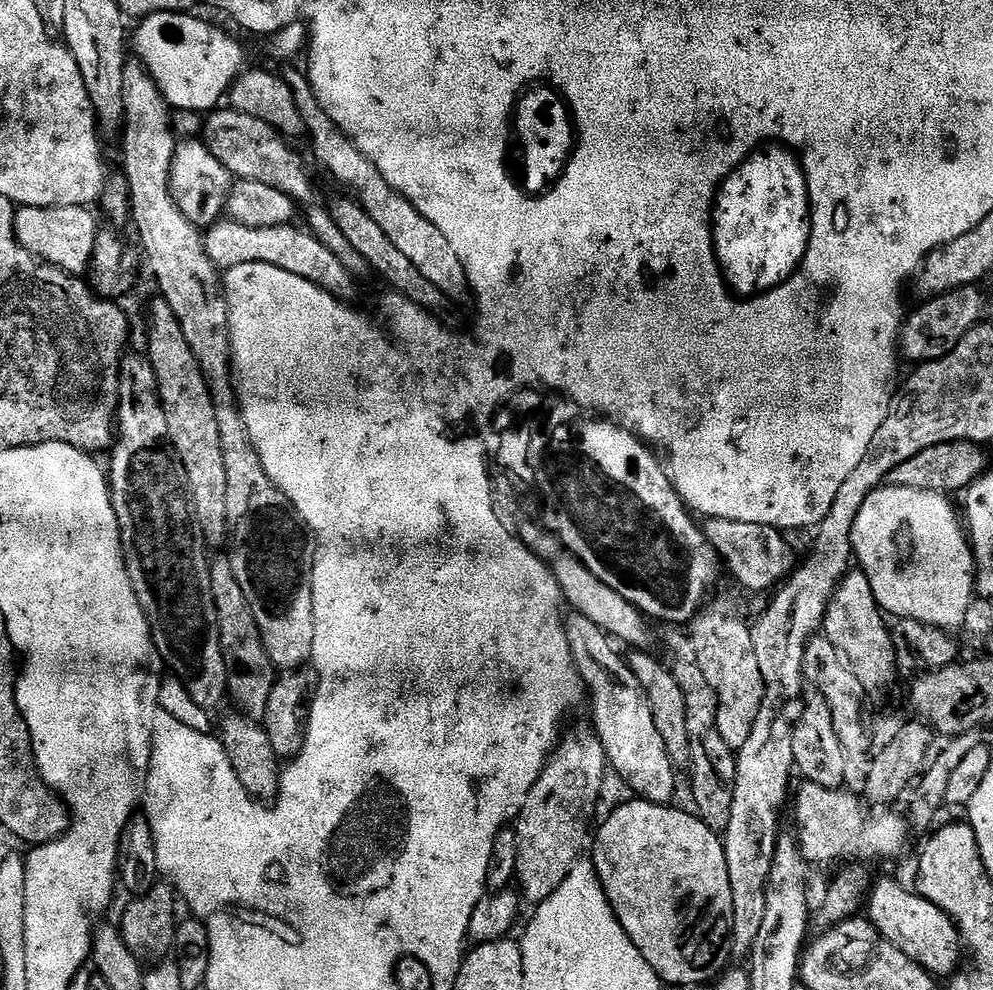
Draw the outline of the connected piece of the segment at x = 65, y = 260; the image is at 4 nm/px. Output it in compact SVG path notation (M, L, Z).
M57 204L55 208L17 207L14 218L16 240L27 252L53 268L60 268L69 276L83 277L94 254L94 238L98 231L98 223L88 212L91 211L87 207L65 204Z

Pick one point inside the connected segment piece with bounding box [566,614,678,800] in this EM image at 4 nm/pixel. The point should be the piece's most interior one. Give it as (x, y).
(628, 730)

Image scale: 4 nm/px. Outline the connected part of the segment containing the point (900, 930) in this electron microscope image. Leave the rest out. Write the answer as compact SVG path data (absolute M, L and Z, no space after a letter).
M880 880L875 881L874 887L871 889L870 897L872 901L867 901L866 912L870 917L873 925L879 926L889 937L895 938L906 949L908 955L913 956L915 960L920 961L925 968L929 970L937 970L936 968L952 968L955 969L962 960L962 933L955 920L935 904L926 896L907 892L902 885L896 880Z

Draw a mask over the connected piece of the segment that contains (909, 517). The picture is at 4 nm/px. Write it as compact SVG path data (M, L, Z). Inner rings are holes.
M885 483L874 488L862 502L858 518L852 527L852 551L859 567L868 573L872 589L881 609L893 612L896 618L925 620L945 630L960 628L966 618L967 608L977 591L976 557L966 535L965 525L956 517L956 508L947 500L943 491L918 489L914 486Z

